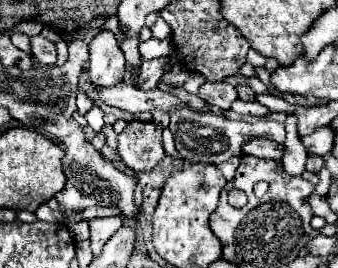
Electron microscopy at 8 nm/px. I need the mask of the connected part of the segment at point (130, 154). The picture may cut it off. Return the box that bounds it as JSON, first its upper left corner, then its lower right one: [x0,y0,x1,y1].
[117,120,165,172]

